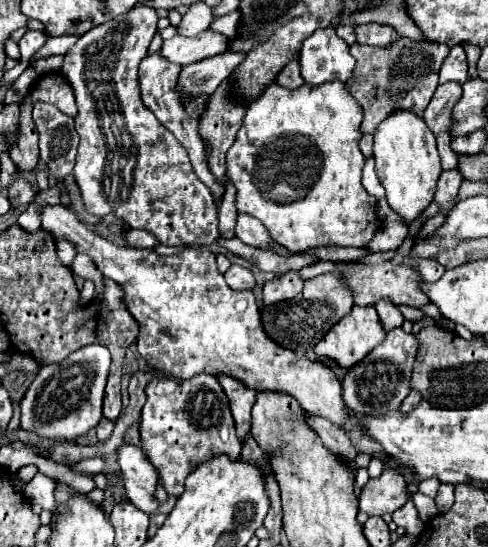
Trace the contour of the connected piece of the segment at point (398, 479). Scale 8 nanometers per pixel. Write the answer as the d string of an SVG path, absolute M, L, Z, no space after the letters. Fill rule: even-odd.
M384 469L378 479L370 479L360 493L360 511L368 515L384 515L398 511L408 501L406 481L392 469Z

